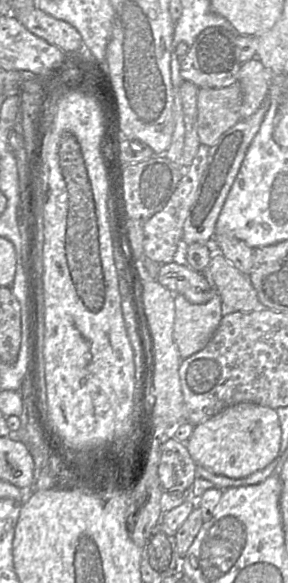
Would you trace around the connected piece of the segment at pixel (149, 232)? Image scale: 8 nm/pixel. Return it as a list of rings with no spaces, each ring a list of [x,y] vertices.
[[[203,144],[199,145],[191,165],[184,168],[183,177],[177,184],[163,209],[143,223],[144,255],[158,264],[171,263],[179,258],[179,254],[182,251],[183,224],[205,170],[208,152],[208,146]]]

